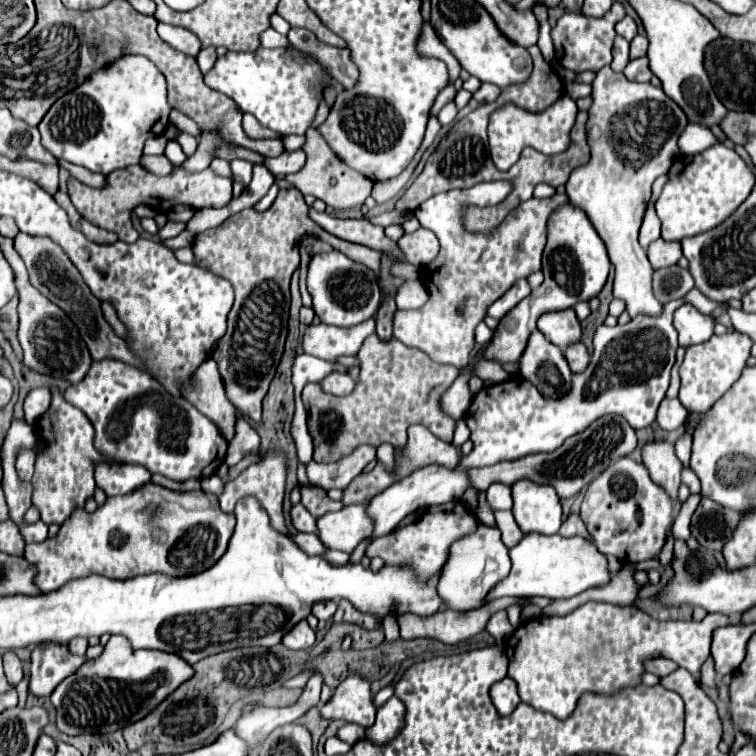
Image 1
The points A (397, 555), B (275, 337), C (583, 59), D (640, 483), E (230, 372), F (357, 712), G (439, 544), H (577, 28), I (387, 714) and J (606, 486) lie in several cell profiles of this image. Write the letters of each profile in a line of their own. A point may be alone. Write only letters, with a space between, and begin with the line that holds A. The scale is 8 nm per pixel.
A G
B E
C H
D J
F
I

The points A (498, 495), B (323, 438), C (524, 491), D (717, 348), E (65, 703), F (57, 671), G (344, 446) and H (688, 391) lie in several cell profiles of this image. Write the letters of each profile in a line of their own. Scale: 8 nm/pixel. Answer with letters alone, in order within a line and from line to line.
A
B G
C
D H
E
F

